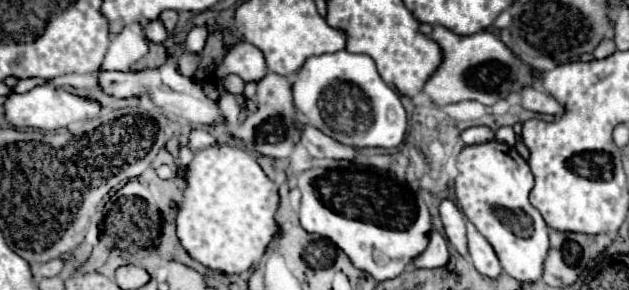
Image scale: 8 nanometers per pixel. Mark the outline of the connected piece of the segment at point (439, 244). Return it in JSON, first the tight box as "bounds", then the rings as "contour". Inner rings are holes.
{"bounds":[415,231,449,267],"contour":[[[431,231],[431,239],[429,245],[425,249],[423,255],[419,255],[419,259],[415,259],[415,267],[443,267],[449,261],[449,251],[447,251],[447,241],[439,231]]]}

